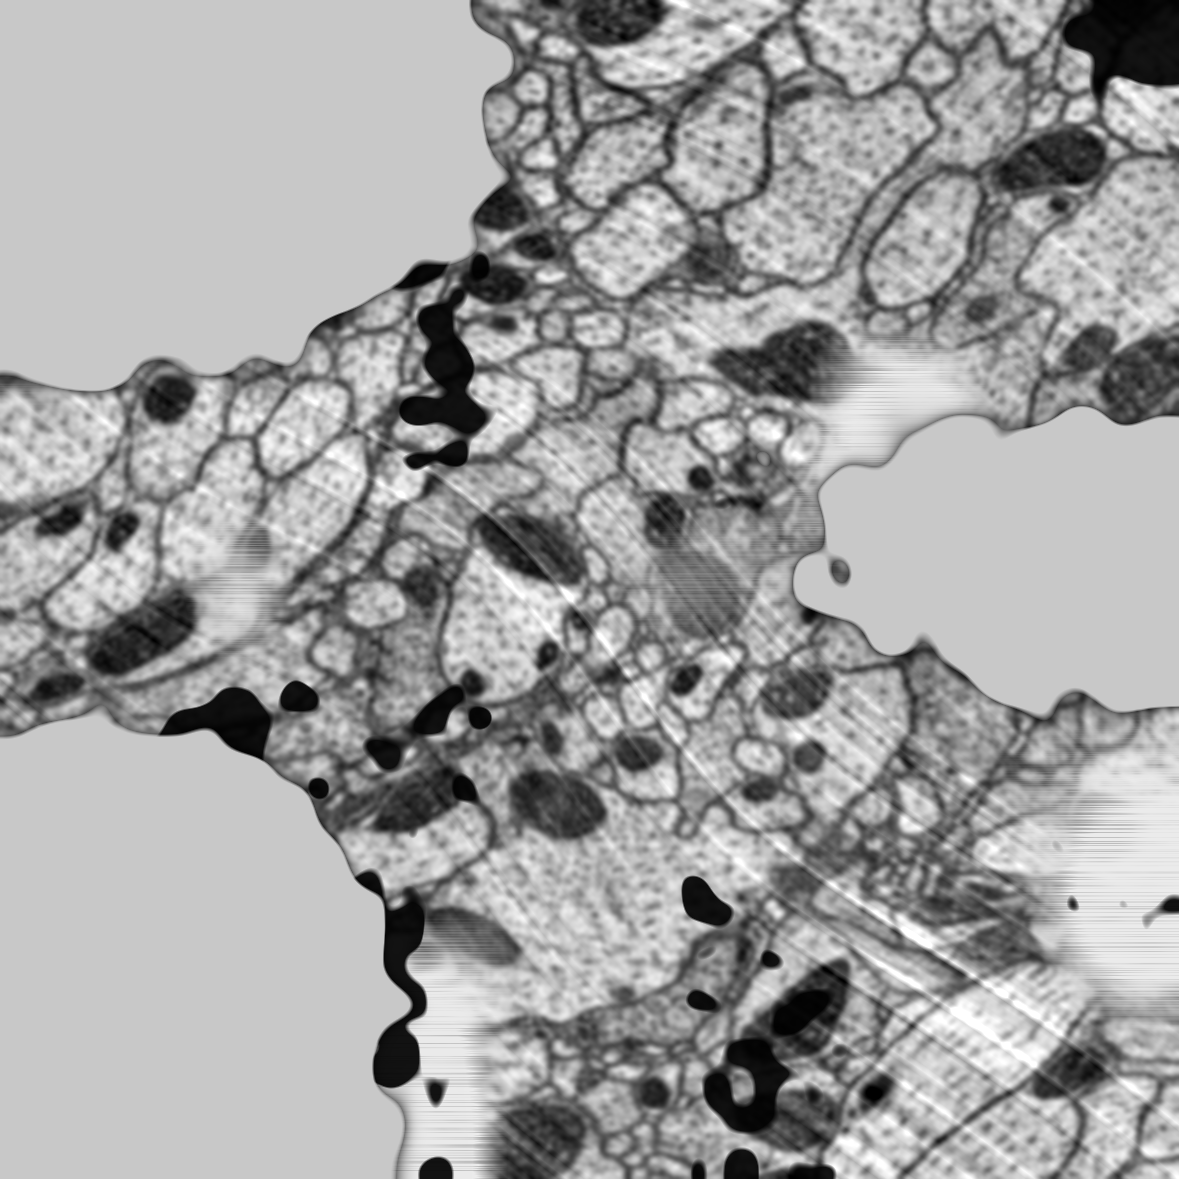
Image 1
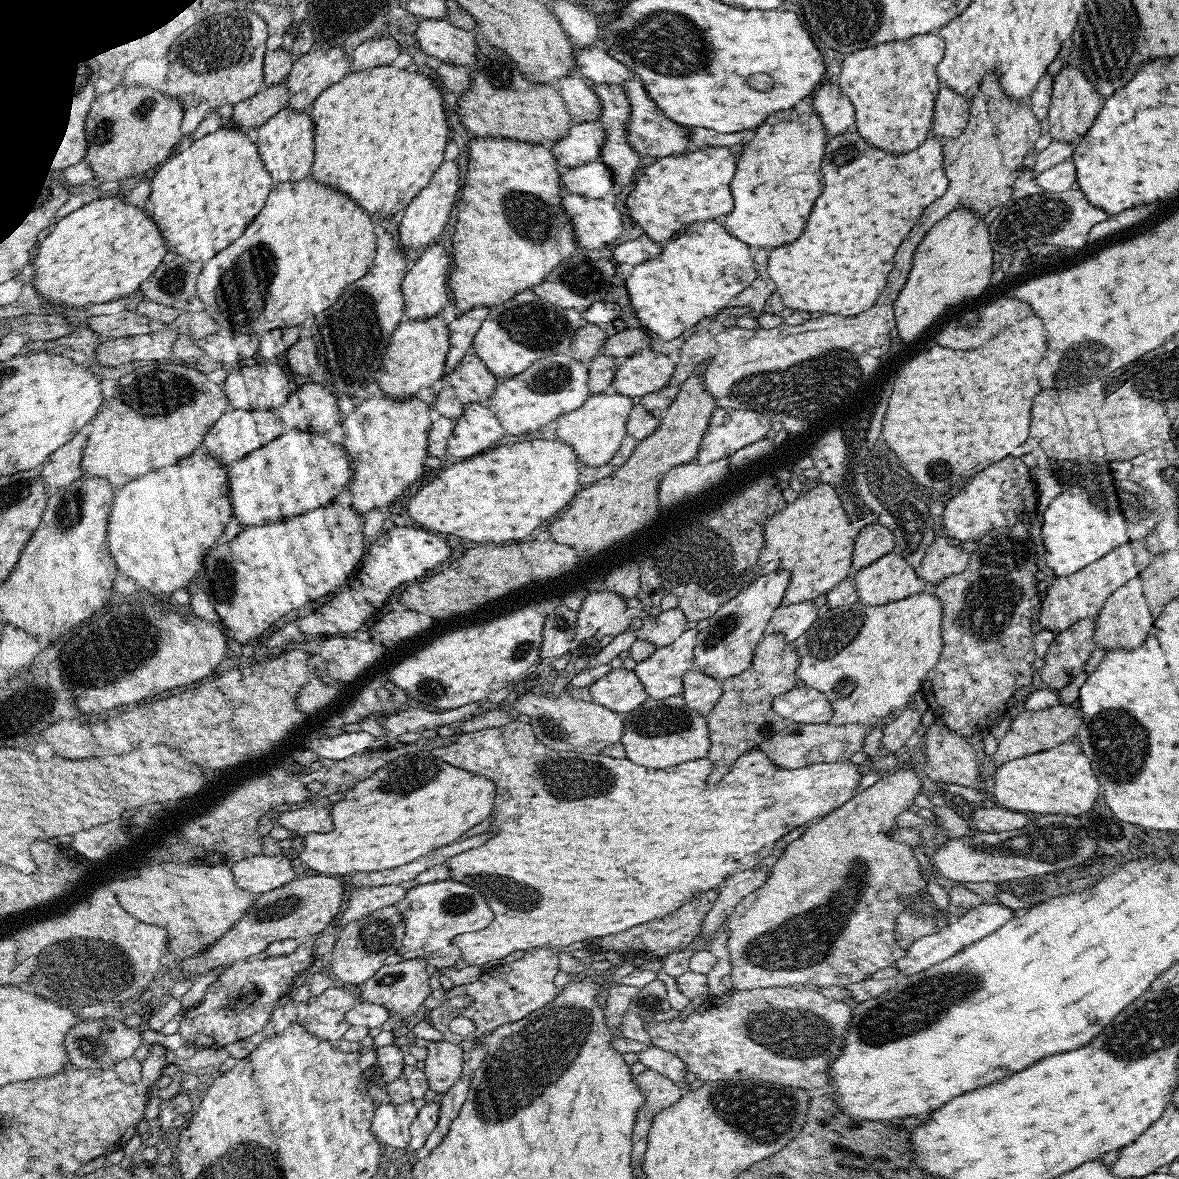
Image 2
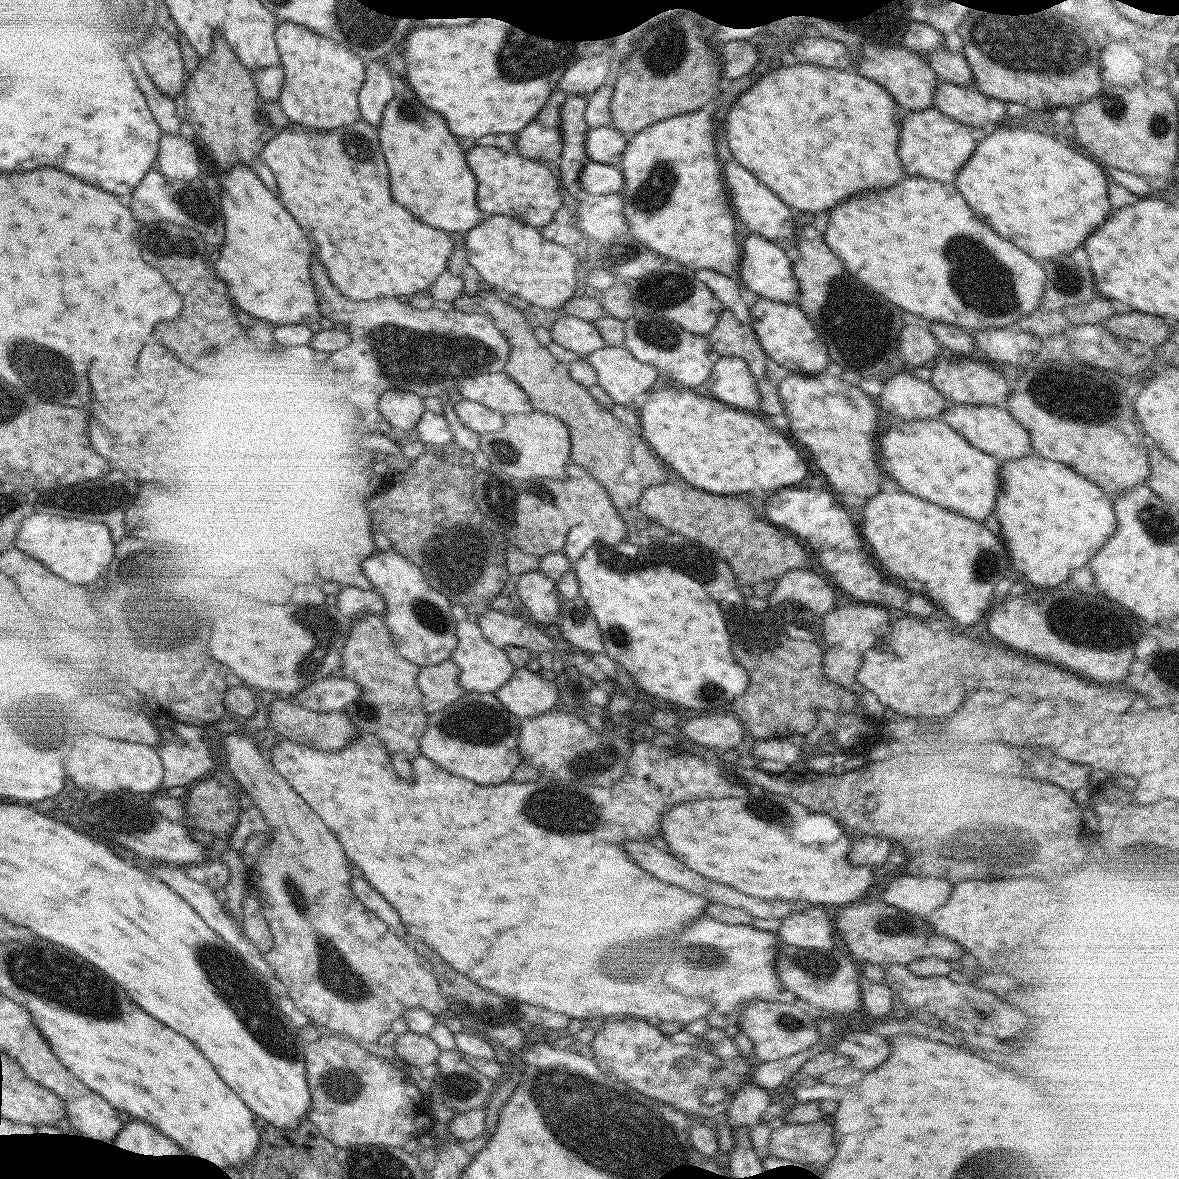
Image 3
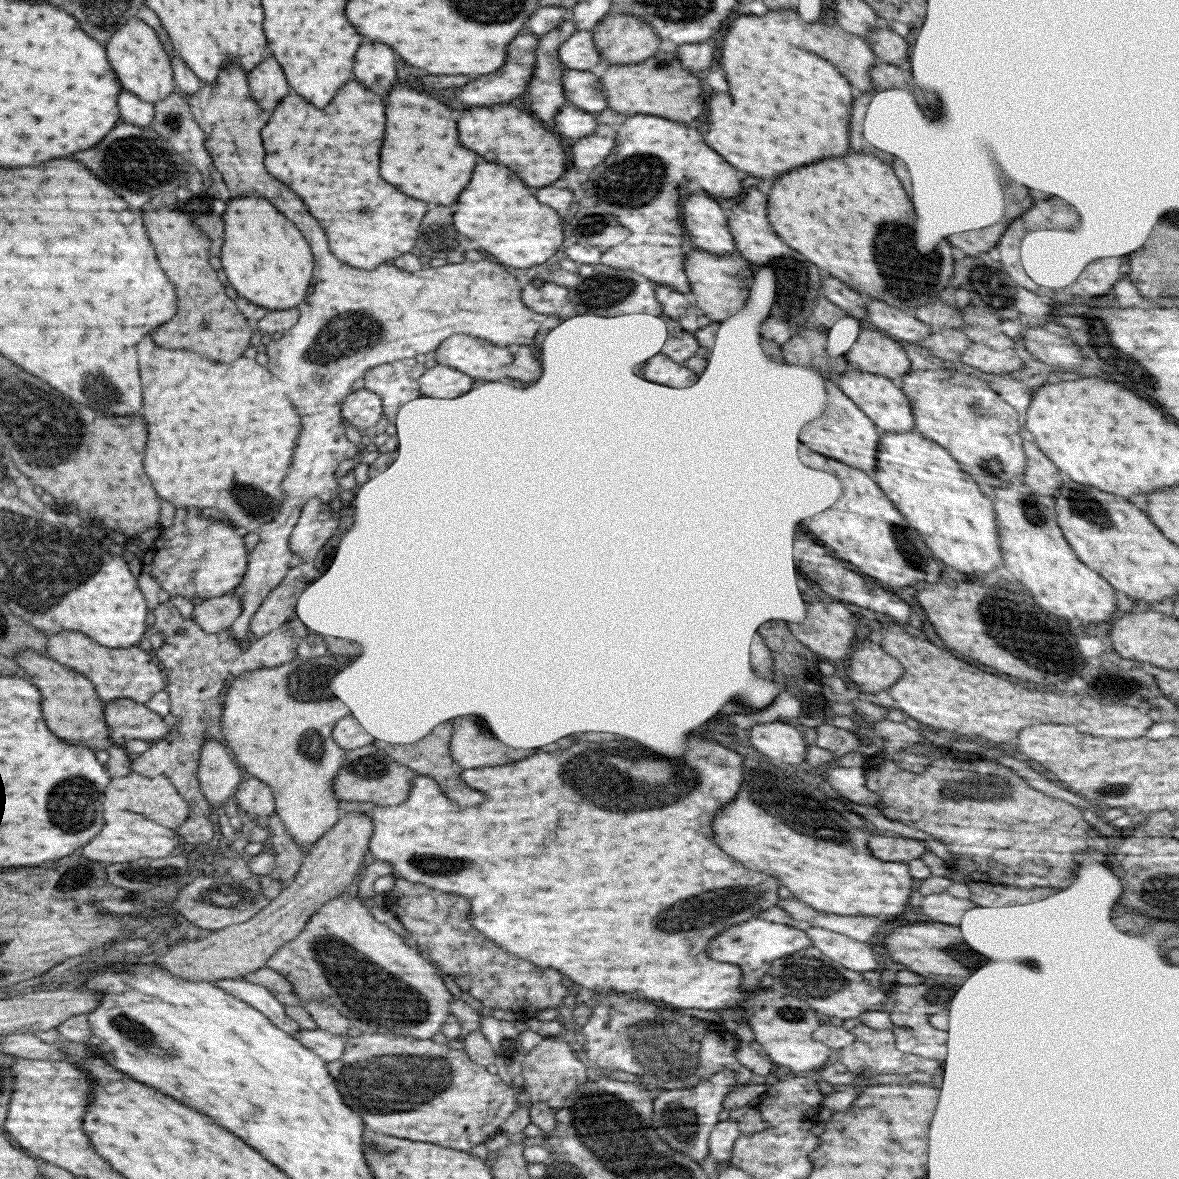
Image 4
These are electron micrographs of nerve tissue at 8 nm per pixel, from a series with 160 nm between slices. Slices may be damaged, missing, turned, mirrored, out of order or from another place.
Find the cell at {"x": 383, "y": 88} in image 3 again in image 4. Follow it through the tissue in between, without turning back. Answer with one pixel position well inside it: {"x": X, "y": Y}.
{"x": 375, "y": 66}

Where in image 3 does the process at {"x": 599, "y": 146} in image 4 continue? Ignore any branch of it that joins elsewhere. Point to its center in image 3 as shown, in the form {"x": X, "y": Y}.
{"x": 599, "y": 214}

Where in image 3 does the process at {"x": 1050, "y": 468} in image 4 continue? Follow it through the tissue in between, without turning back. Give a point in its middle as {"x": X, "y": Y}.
{"x": 1163, "y": 479}

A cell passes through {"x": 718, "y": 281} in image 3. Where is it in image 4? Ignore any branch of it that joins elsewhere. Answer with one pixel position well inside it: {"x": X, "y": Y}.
{"x": 674, "y": 305}

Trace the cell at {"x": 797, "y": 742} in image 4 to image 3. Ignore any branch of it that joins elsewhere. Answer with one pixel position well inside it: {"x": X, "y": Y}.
{"x": 718, "y": 734}

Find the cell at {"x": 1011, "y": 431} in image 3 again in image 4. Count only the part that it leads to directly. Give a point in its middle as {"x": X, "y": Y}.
{"x": 877, "y": 397}

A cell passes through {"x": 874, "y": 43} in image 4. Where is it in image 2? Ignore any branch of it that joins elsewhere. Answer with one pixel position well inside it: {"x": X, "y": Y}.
{"x": 277, "y": 66}

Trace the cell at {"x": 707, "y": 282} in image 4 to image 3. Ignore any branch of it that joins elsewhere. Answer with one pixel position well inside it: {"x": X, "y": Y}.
{"x": 785, "y": 337}

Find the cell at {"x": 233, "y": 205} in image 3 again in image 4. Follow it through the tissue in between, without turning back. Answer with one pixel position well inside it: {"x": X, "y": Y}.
{"x": 264, "y": 257}

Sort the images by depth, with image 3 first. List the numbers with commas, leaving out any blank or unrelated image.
3, 2, 1, 4

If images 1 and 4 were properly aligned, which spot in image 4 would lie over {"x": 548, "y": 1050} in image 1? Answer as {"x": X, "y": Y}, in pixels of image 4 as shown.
{"x": 592, "y": 1018}

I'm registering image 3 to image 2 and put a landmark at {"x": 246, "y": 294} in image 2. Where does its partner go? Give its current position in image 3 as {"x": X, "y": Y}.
{"x": 973, "y": 278}

